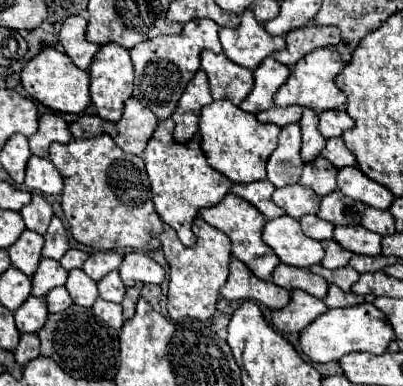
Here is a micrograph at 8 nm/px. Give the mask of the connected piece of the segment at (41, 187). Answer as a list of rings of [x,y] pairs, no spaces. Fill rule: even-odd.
[[[31,156],[27,164],[25,186],[39,194],[61,194],[63,178],[59,176],[57,168],[51,164],[49,158]]]

